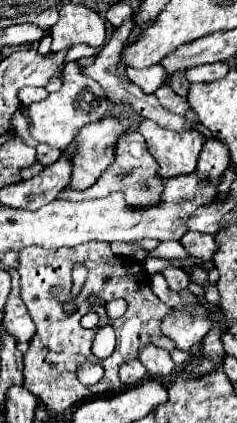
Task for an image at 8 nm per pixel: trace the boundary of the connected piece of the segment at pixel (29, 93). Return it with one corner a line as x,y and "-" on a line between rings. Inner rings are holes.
26,86
26,88
22,88
22,90
18,92
18,98
20,98
20,102
22,102
24,106
30,106
32,102
40,102
40,100
44,100
46,96
48,96
46,88
32,88
32,86

